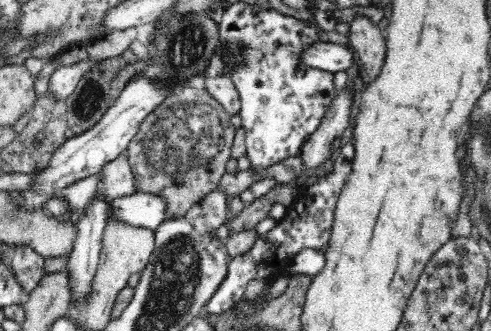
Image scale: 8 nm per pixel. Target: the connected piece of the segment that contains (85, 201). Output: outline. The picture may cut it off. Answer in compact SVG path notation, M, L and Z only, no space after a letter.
M121 153L114 161L109 161L97 174L78 178L66 184L53 198L64 200L71 209L83 211L92 202L112 204L122 196L132 196L138 192L132 165L126 153Z

